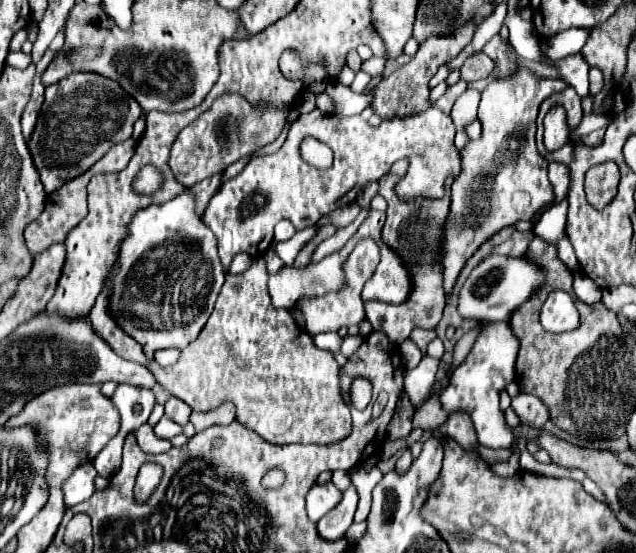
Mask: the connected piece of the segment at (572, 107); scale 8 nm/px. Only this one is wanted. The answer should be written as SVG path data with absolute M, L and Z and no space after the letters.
M569 86L565 92L559 92L559 94L553 94L549 96L549 100L545 100L545 104L541 104L541 110L539 110L539 124L543 124L543 118L545 114L549 112L551 106L555 104L561 104L565 110L567 110L567 124L569 128L573 130L579 122L581 122L581 102L579 102L579 96L575 94L573 86Z

